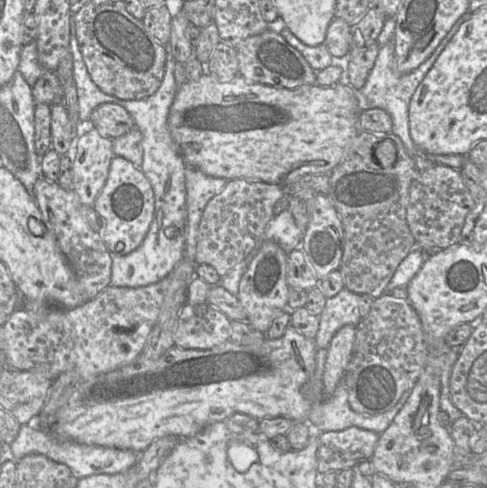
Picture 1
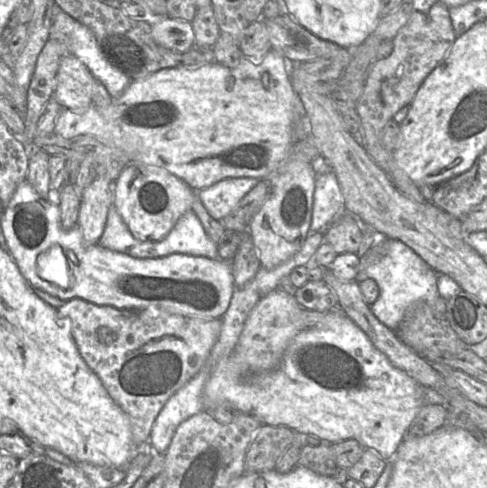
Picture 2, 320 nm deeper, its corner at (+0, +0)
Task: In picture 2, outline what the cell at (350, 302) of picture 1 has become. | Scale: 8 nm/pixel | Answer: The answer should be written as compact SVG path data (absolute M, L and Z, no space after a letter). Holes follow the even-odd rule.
M386 238L373 264L365 270L366 279L372 279L379 287L377 300L370 305L371 312L388 328L396 330L406 309L417 301L434 300L438 275L407 245L396 239Z

